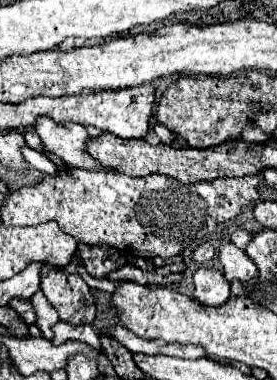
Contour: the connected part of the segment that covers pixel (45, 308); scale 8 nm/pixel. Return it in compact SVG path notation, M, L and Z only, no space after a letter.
M43 294L33 296L33 306L35 306L37 318L39 318L39 328L41 328L43 336L53 338L53 326L59 322L55 308L51 308L51 304L47 302L47 298Z

